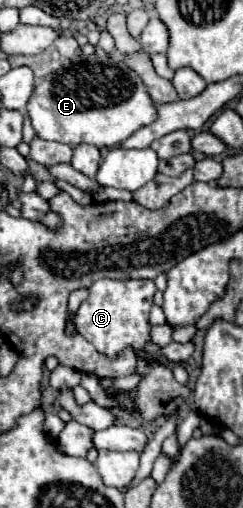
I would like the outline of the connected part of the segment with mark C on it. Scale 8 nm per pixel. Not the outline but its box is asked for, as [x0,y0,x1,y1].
[75,279,155,357]

